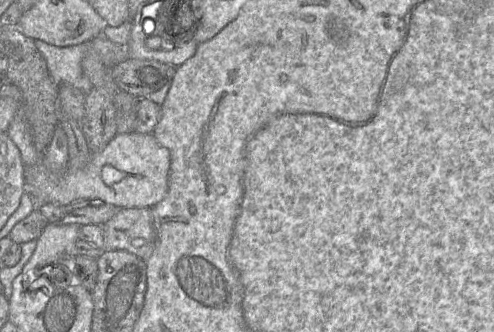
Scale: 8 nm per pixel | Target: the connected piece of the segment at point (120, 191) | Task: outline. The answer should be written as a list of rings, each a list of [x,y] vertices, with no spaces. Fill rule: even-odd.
[[[136,132],[125,133],[125,134],[117,134],[114,138],[107,144],[107,146],[99,153],[91,154],[91,157],[88,163],[83,167],[77,170],[66,169],[60,174],[53,174],[48,171],[43,164],[43,156],[42,161],[37,164],[31,166],[25,166],[24,178],[25,178],[25,192],[29,193],[35,203],[38,204],[70,204],[70,203],[90,203],[90,204],[106,204],[116,206],[118,208],[152,208],[157,203],[159,203],[168,192],[168,174],[170,169],[170,153],[167,148],[160,145],[157,139],[153,136],[153,134],[139,134]]]

